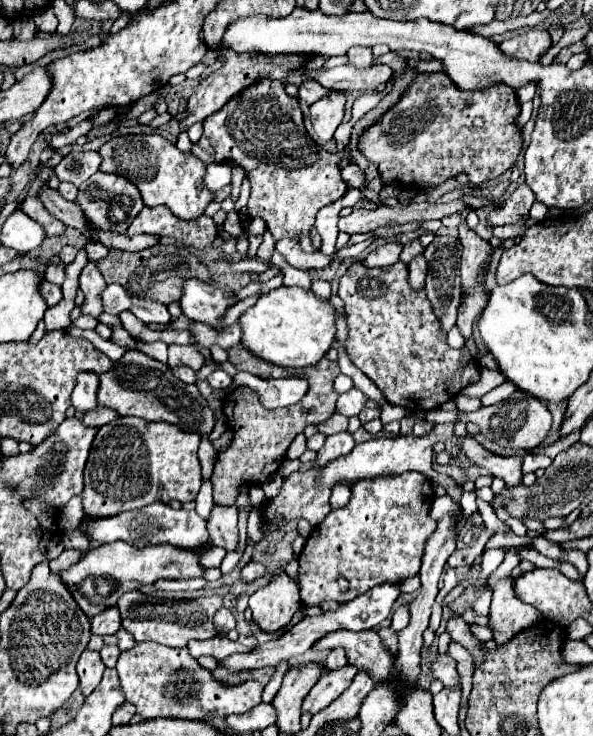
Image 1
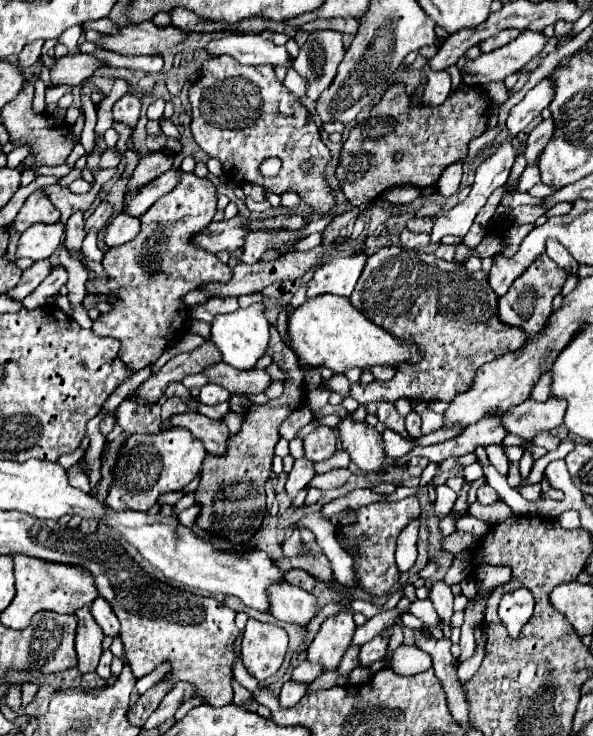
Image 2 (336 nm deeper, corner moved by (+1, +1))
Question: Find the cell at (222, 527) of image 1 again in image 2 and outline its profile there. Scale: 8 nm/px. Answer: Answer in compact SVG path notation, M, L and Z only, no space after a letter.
M278 584L278 588L270 588L270 606L274 618L302 628L306 628L316 616L316 596L292 584Z

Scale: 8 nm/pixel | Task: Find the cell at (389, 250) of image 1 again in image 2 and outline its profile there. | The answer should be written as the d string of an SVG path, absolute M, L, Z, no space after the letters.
M366 254L332 258L324 266L320 266L310 278L306 298L314 298L320 294L350 296L356 286L356 280L362 274L364 264L366 264Z

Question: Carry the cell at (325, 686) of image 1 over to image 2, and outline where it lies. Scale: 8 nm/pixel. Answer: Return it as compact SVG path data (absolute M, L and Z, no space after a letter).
M376 636L374 640L366 642L360 648L360 664L368 666L376 660L382 660L386 656L386 650L388 650L388 638L386 636Z

